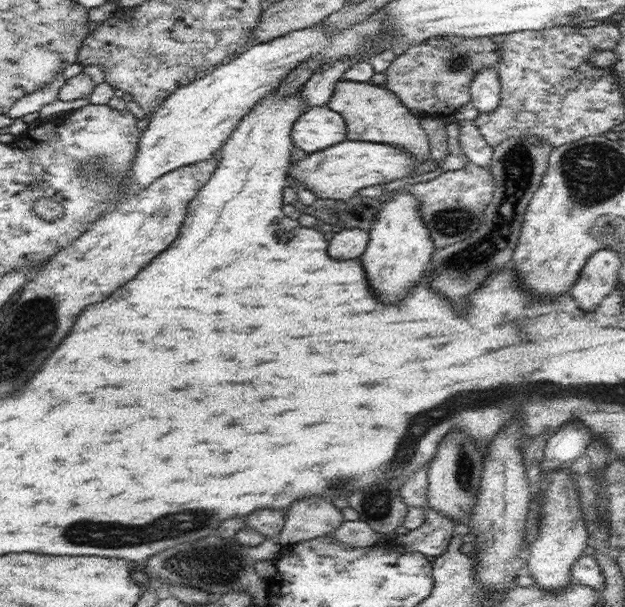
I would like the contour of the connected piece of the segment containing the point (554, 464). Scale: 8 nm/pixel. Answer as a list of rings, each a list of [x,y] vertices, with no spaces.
[[[578,420],[560,428],[560,432],[554,433],[545,446],[544,458],[541,462],[543,474],[570,468],[577,458],[585,454],[590,440],[592,434]]]

